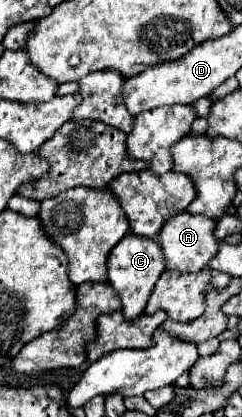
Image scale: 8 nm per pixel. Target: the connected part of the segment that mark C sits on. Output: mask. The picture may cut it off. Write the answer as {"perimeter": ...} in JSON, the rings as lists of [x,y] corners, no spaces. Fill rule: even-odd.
{"perimeter":[[[129,233],[111,251],[109,261],[107,261],[109,285],[115,289],[117,297],[121,299],[121,303],[123,303],[121,311],[123,311],[123,317],[127,321],[137,319],[143,313],[147,299],[149,299],[149,295],[151,295],[151,291],[153,291],[153,287],[163,271],[165,271],[165,259],[163,259],[161,247],[157,245],[155,239],[145,239],[145,237]]]}

